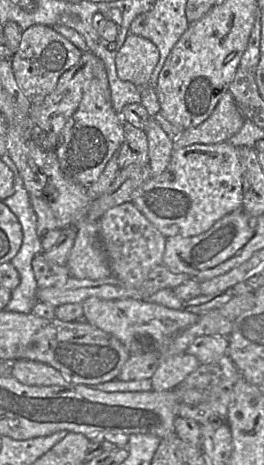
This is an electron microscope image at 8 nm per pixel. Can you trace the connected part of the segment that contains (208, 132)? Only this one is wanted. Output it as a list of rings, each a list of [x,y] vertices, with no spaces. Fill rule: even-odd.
[[[226,91],[211,115],[199,126],[182,131],[173,139],[173,150],[193,144],[215,144],[229,141],[242,128],[245,118],[233,95]]]

